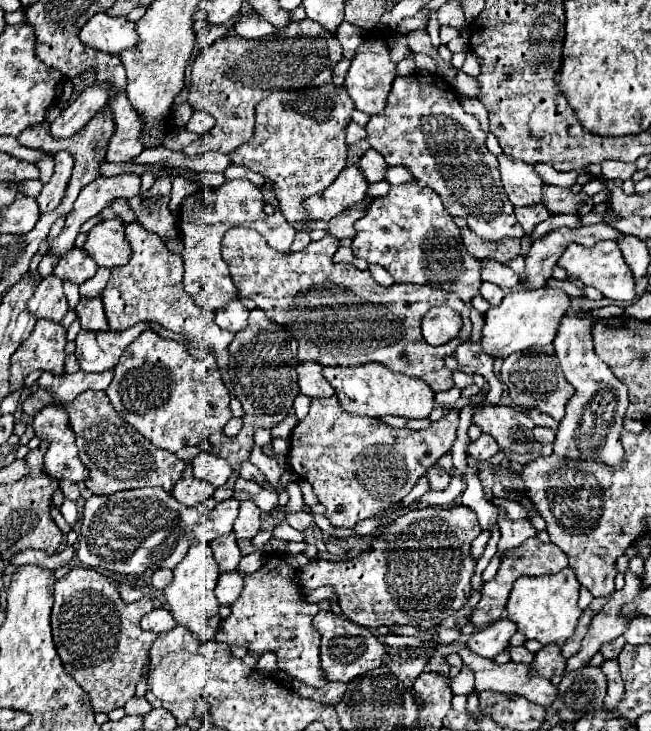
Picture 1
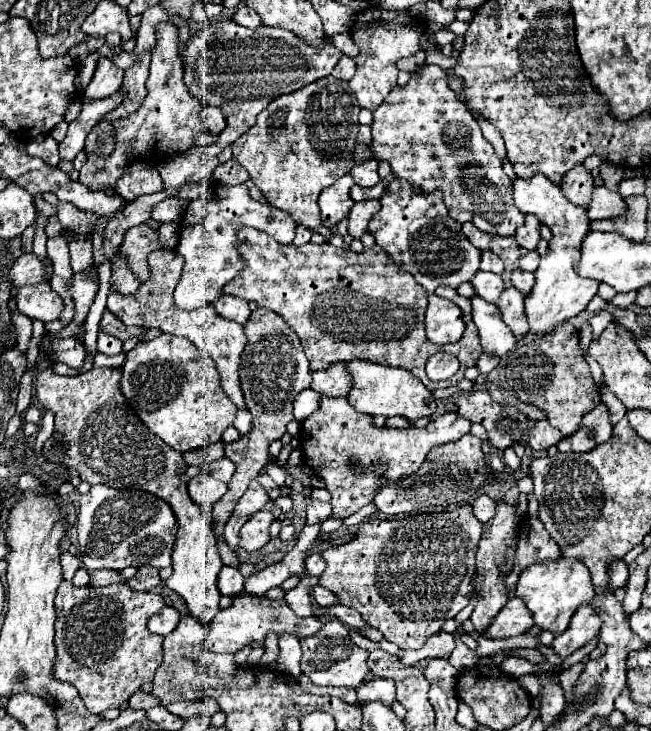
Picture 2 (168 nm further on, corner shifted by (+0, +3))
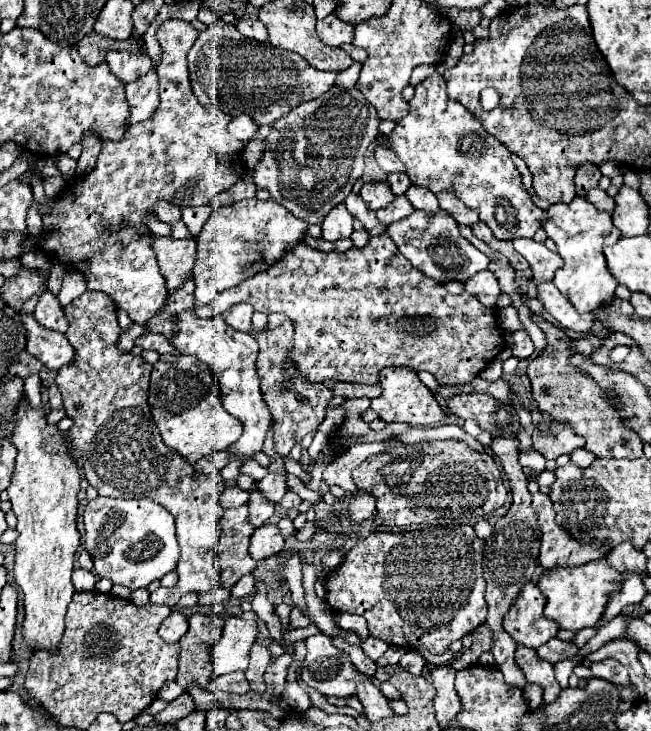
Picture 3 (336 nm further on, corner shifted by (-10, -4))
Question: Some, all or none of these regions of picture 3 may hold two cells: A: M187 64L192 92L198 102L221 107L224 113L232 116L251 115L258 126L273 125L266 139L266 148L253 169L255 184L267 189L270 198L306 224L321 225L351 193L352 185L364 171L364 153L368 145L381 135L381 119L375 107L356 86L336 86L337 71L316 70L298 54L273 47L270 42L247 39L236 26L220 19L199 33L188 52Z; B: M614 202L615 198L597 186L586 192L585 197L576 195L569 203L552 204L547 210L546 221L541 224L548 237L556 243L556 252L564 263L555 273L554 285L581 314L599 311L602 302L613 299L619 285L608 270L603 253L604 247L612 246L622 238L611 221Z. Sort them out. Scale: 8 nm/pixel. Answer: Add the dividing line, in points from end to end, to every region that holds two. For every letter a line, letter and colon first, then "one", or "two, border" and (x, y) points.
A: two, border (335, 84), (315, 98), (294, 107), (272, 124)
B: two, border (585, 197), (593, 206), (611, 213)

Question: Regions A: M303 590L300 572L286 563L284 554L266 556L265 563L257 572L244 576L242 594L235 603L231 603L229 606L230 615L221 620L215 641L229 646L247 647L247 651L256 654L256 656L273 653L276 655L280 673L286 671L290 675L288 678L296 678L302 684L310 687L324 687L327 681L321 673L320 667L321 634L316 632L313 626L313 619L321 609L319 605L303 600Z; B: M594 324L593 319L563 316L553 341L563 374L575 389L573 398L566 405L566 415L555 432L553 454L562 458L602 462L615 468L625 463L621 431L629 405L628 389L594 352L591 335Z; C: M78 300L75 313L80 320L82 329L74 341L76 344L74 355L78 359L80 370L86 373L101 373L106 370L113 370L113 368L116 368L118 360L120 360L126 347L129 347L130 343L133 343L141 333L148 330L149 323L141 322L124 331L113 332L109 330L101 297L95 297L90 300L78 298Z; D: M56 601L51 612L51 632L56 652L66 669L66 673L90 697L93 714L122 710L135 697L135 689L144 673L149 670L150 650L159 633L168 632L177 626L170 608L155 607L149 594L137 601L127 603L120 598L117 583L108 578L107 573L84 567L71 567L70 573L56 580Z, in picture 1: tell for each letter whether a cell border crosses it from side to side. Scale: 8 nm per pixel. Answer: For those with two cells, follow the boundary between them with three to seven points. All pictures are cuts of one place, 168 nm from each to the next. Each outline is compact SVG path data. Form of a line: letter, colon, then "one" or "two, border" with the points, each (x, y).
A: one
B: one
C: two, border (82, 329), (94, 331), (109, 330)
D: two, border (155, 608), (148, 612), (139, 621), (139, 624), (145, 630), (153, 631), (157, 634)

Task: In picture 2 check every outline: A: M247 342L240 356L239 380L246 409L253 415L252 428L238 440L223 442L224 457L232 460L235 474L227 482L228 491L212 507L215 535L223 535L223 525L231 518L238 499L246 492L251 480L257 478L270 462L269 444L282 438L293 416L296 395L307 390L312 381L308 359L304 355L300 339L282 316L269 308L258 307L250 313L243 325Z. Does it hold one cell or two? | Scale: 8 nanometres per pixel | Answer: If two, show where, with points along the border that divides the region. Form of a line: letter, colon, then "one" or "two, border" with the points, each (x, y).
A: one

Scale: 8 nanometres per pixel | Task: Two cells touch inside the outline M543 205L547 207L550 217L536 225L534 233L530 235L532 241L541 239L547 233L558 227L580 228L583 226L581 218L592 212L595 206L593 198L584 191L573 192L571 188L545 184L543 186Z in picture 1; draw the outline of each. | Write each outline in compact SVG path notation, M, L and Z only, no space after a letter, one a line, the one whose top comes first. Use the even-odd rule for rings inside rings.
M545 184L543 186L543 205L551 214L568 213L582 218L592 212L593 198L584 191L573 192L571 188Z
M558 213L558 214L551 214L546 221L539 223L536 225L536 229L534 229L534 233L530 235L530 239L532 241L536 241L537 239L541 239L547 233L550 233L552 230L557 229L558 227L570 227L570 228L580 228L583 224L581 222L581 218L568 214L568 213Z

